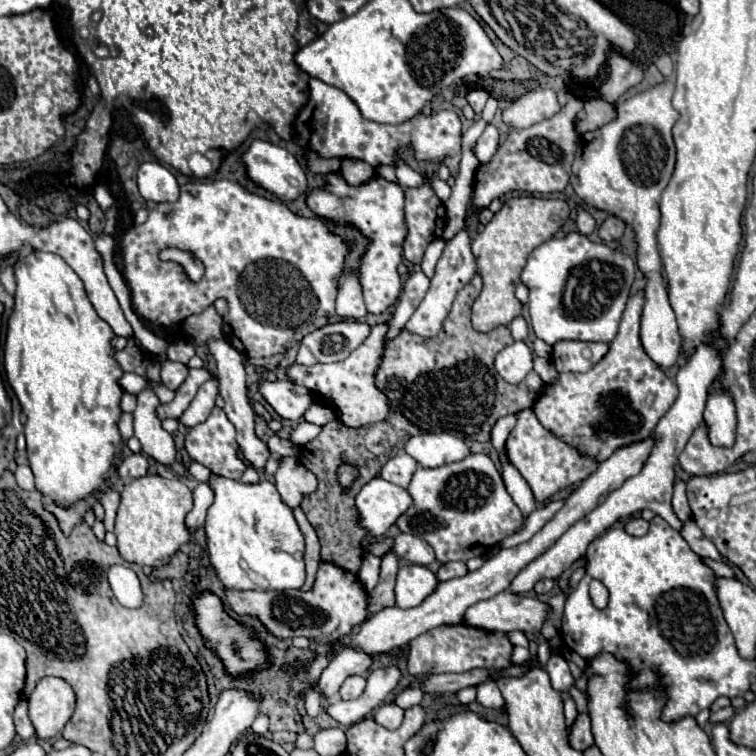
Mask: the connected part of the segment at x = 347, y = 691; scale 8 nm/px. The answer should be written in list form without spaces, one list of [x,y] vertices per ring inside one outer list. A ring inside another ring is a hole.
[[[350,676],[344,680],[342,688],[340,688],[340,696],[342,700],[354,700],[364,692],[366,686],[366,678],[364,676]]]

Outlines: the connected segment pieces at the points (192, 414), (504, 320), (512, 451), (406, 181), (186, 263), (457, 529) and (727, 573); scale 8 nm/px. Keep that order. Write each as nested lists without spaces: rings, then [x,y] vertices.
[[[212,378],[208,382],[204,382],[200,386],[200,392],[196,394],[196,398],[192,400],[192,404],[184,410],[184,414],[180,416],[180,422],[186,426],[186,428],[194,428],[198,424],[202,424],[212,408],[214,408],[214,400],[216,400],[216,394],[218,394],[218,380]]]
[[[516,196],[506,198],[504,208],[494,214],[494,218],[476,234],[472,242],[472,252],[478,262],[478,274],[484,280],[484,288],[472,306],[472,326],[478,332],[490,332],[498,326],[510,326],[510,322],[522,314],[522,304],[514,296],[520,274],[526,266],[528,256],[534,248],[550,240],[566,222],[570,208],[564,200]]]
[[[522,410],[518,414],[516,428],[512,430],[512,434],[508,438],[508,458],[520,470],[520,474],[526,478],[526,482],[530,484],[532,494],[538,502],[550,500],[560,490],[564,490],[576,482],[582,482],[598,468],[598,460],[594,456],[580,452],[578,448],[564,442],[560,436],[546,430],[538,422],[538,418],[532,410]]]
[[[396,156],[396,160],[394,160],[394,168],[396,168],[396,178],[402,186],[418,186],[416,184],[416,170],[412,170],[400,156]]]
[[[164,248],[160,250],[160,258],[162,260],[174,260],[178,264],[182,264],[186,268],[186,274],[190,280],[200,280],[204,274],[204,264],[188,250],[180,250],[180,248]]]
[[[470,454],[460,462],[440,468],[418,468],[408,492],[414,500],[412,508],[396,520],[402,532],[418,534],[436,552],[436,560],[446,564],[450,560],[462,560],[482,556],[502,538],[520,532],[520,510],[512,504],[502,476],[494,462],[486,454]]]
[[[704,560],[718,576],[724,576],[724,578],[736,578],[736,574],[734,574],[734,570],[728,566],[728,564],[720,564],[720,562],[716,562],[716,560]]]

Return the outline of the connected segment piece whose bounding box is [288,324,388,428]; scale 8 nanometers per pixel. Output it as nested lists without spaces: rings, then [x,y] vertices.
[[[376,324],[370,336],[354,352],[350,352],[350,356],[342,362],[312,364],[312,366],[294,364],[288,368],[288,376],[292,382],[306,386],[316,398],[322,398],[328,404],[332,404],[336,408],[338,418],[346,426],[358,428],[358,426],[366,426],[372,422],[380,422],[388,416],[388,402],[386,402],[386,396],[374,386],[374,376],[380,364],[386,330],[388,330],[386,324]]]

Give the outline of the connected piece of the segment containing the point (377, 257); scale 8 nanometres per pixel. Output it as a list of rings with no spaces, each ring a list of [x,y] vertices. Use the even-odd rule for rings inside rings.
[[[332,172],[324,178],[324,186],[308,192],[306,204],[316,216],[332,220],[338,226],[354,226],[368,238],[368,250],[358,264],[360,286],[368,312],[386,312],[398,300],[402,290],[402,280],[396,268],[402,262],[402,244],[408,234],[404,220],[404,188],[378,174],[360,186],[350,186],[340,172]]]

